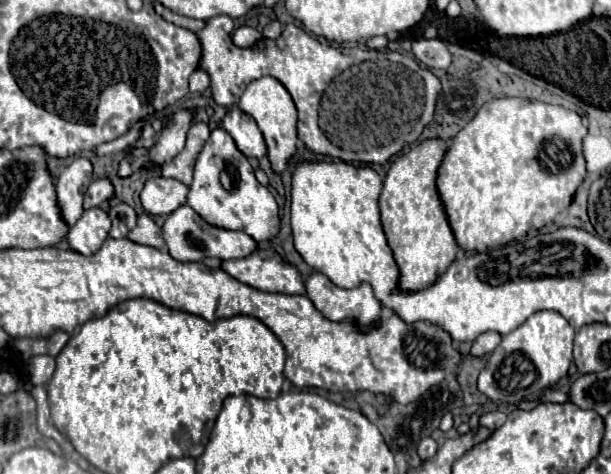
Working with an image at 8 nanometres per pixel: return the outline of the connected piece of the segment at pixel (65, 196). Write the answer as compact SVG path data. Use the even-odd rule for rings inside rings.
M74 159L56 181L60 215L66 225L74 225L82 215L82 187L92 183L92 165L88 159Z

